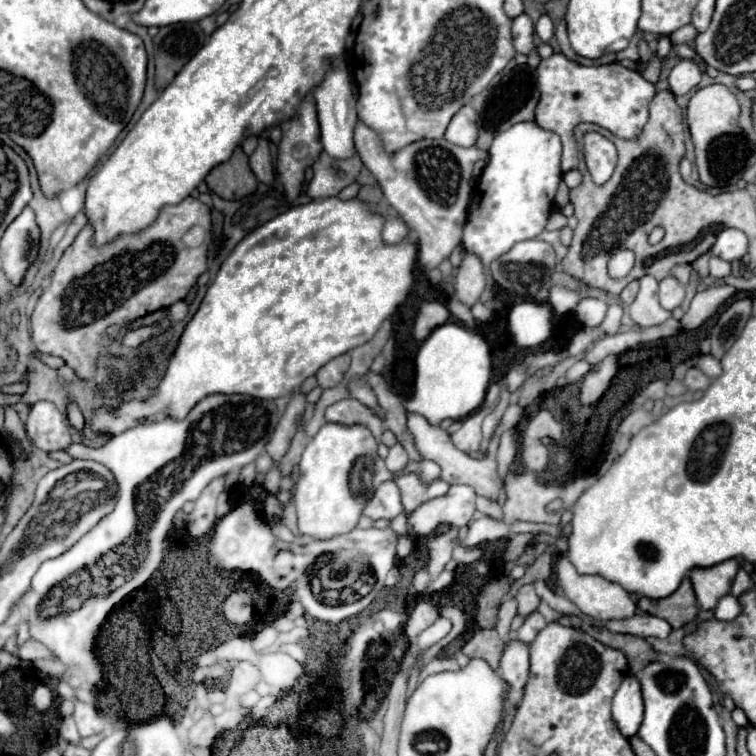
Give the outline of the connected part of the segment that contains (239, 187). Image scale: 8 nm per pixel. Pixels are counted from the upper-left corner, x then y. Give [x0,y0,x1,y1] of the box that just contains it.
[207,147,257,199]

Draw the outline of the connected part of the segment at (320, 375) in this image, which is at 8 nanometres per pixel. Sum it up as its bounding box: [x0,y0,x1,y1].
[317,353,351,389]

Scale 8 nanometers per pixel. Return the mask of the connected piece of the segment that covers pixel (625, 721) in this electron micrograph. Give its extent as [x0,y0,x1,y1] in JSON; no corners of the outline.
[613,675,643,739]

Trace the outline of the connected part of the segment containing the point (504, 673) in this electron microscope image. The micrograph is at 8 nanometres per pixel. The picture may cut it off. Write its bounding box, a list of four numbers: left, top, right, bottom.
[499,639,529,707]

